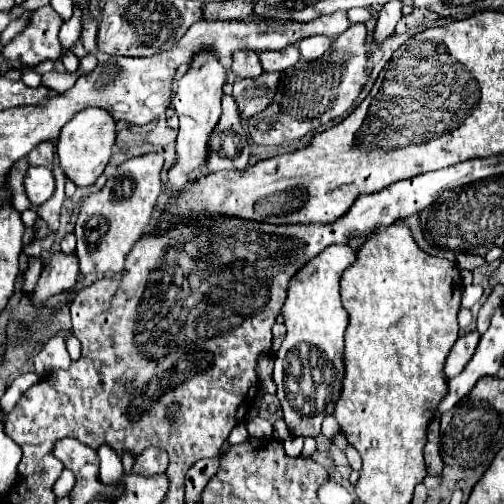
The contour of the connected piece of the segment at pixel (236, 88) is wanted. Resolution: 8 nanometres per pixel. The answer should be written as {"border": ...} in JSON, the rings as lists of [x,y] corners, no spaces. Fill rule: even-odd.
{"border":[[[263,73],[257,79],[237,79],[233,83],[233,95],[243,117],[261,113],[273,99],[281,73]]]}

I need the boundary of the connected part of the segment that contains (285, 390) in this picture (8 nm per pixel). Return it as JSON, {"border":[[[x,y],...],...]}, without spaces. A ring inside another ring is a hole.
{"border":[[[349,245],[327,247],[323,255],[317,255],[291,279],[287,291],[287,303],[283,305],[283,319],[287,325],[287,335],[275,353],[273,381],[277,385],[277,397],[285,413],[285,421],[293,435],[311,435],[321,433],[321,423],[327,415],[333,415],[335,403],[343,389],[345,365],[343,365],[343,335],[349,325],[349,313],[341,303],[339,279],[347,267],[357,261],[357,251]],[[305,355],[309,359],[305,359]],[[309,371],[313,379],[313,389],[305,389],[301,383]],[[295,385],[295,387],[291,387]]]}

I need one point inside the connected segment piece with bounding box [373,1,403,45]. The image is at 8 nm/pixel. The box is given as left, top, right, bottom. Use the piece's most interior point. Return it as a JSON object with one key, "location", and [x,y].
{"location":[391,13]}

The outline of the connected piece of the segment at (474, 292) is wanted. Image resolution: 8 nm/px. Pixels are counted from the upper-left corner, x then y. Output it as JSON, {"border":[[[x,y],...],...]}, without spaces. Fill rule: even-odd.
{"border":[[[481,285],[463,286],[461,306],[470,309],[472,305],[481,299],[481,295],[483,295],[483,287]]]}

